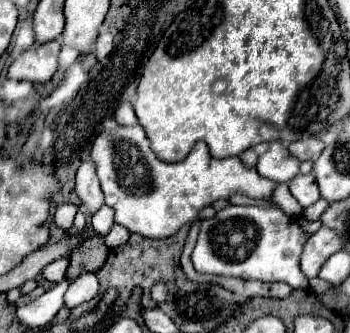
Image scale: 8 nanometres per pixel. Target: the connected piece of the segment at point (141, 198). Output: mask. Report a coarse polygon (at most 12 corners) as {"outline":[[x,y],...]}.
{"outline":[[139,124],[91,144],[115,222],[173,236],[233,192],[277,182],[197,142],[161,162]]}

